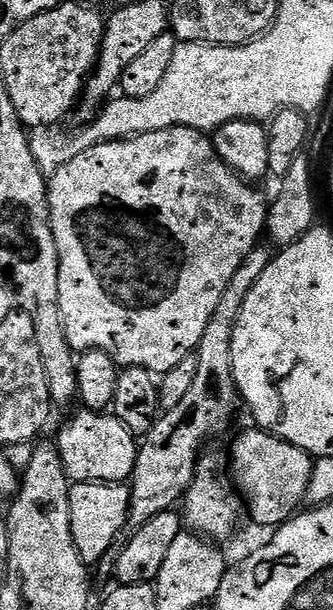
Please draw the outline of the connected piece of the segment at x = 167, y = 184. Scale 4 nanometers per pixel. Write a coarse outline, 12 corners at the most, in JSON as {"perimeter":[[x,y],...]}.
{"perimeter":[[204,130],[50,174],[69,347],[192,356],[267,228]]}

